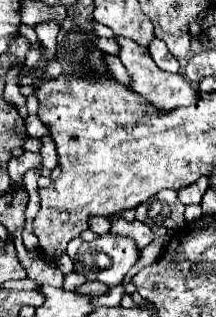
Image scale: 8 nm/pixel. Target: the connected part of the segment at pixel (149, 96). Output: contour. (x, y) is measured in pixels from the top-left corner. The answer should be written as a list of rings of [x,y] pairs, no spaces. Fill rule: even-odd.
[[[117,38],[117,42],[121,46],[119,58],[121,58],[123,66],[127,68],[129,76],[131,76],[131,88],[133,88],[133,92],[137,92],[139,96],[143,96],[145,100],[149,100],[149,104],[153,104],[157,110],[171,112],[171,110],[175,110],[179,106],[189,106],[191,102],[199,100],[197,90],[193,90],[191,84],[181,74],[169,74],[169,72],[163,72],[161,68],[157,68],[157,64],[153,64],[153,58],[149,56],[147,48],[141,48],[133,40],[121,40],[121,38]]]

